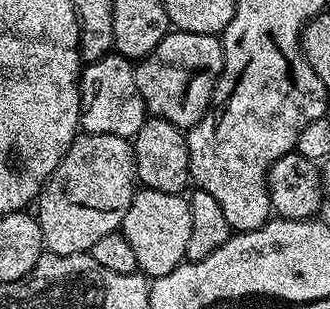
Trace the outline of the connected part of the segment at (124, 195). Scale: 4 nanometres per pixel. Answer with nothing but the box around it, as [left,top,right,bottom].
[38,132,137,255]

